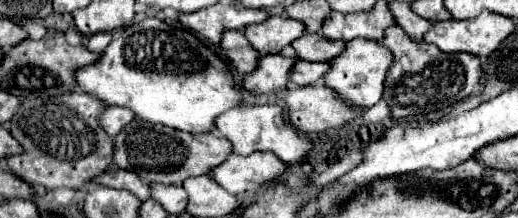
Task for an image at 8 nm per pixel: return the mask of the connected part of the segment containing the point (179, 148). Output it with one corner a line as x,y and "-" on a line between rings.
136,118
126,124
126,128
122,128
122,132
114,138
112,164
122,170
138,172
140,180
146,182
156,180
164,184
182,184
182,180
186,180
188,176
208,174
210,168
218,166
228,154
230,142
214,132
190,134

